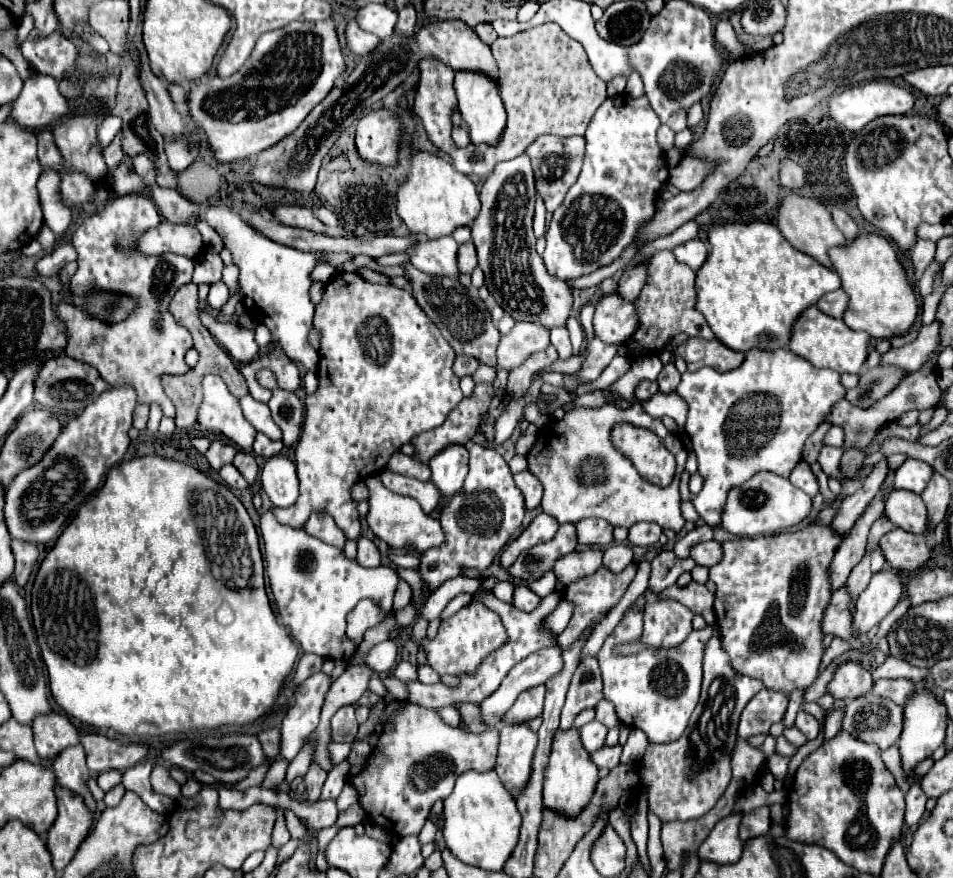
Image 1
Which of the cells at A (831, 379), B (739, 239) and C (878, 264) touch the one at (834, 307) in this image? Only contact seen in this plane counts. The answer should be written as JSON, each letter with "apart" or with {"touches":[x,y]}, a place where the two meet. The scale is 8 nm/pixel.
{"A":"apart","B":{"touches":[826,293]},"C":{"touches":[848,300]}}

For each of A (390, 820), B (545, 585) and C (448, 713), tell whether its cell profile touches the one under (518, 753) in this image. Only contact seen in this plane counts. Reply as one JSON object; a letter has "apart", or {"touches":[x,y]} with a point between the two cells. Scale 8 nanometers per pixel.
{"A":{"touches":[497,748]},"B":"apart","C":"apart"}

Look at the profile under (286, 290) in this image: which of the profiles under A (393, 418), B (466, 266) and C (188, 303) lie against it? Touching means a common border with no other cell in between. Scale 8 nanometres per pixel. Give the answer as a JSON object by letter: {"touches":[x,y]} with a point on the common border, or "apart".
{"A":{"touches":[313,316]},"B":"apart","C":"apart"}

